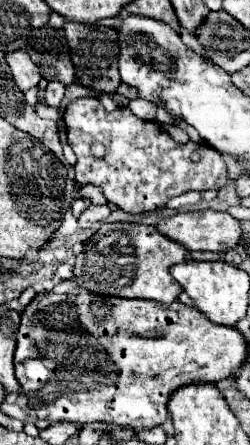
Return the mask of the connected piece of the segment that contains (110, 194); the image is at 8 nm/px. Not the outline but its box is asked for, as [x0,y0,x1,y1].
[64,96,230,214]

